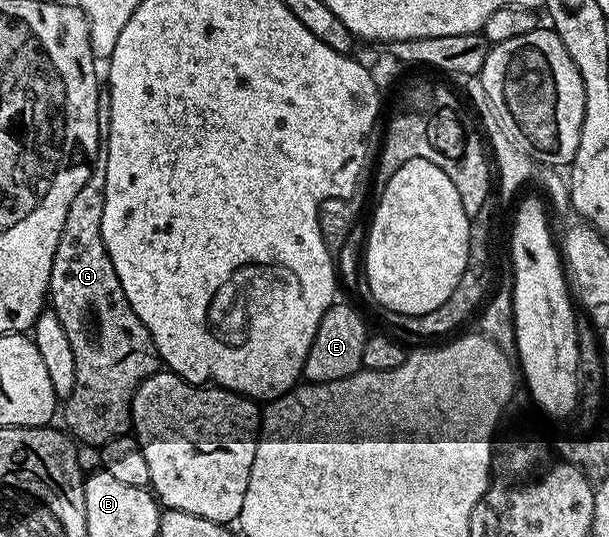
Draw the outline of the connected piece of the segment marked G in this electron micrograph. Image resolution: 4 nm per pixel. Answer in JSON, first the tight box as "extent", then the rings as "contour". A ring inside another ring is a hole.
{"extent":[48,160,162,448],"contour":[[[97,160],[92,164],[92,175],[78,191],[78,196],[66,211],[66,224],[62,224],[62,236],[58,236],[58,248],[54,252],[54,264],[48,281],[48,298],[50,308],[62,320],[62,328],[66,328],[66,337],[70,340],[70,349],[74,352],[74,368],[76,383],[74,392],[63,403],[62,418],[67,433],[77,443],[85,442],[88,446],[99,448],[110,440],[125,437],[132,424],[132,398],[136,390],[151,374],[161,369],[162,359],[156,350],[154,340],[138,320],[134,308],[130,308],[130,300],[126,300],[126,292],[122,292],[122,284],[118,280],[118,272],[114,272],[114,264],[106,252],[106,244],[102,240],[102,208],[106,208],[106,164]]]}

